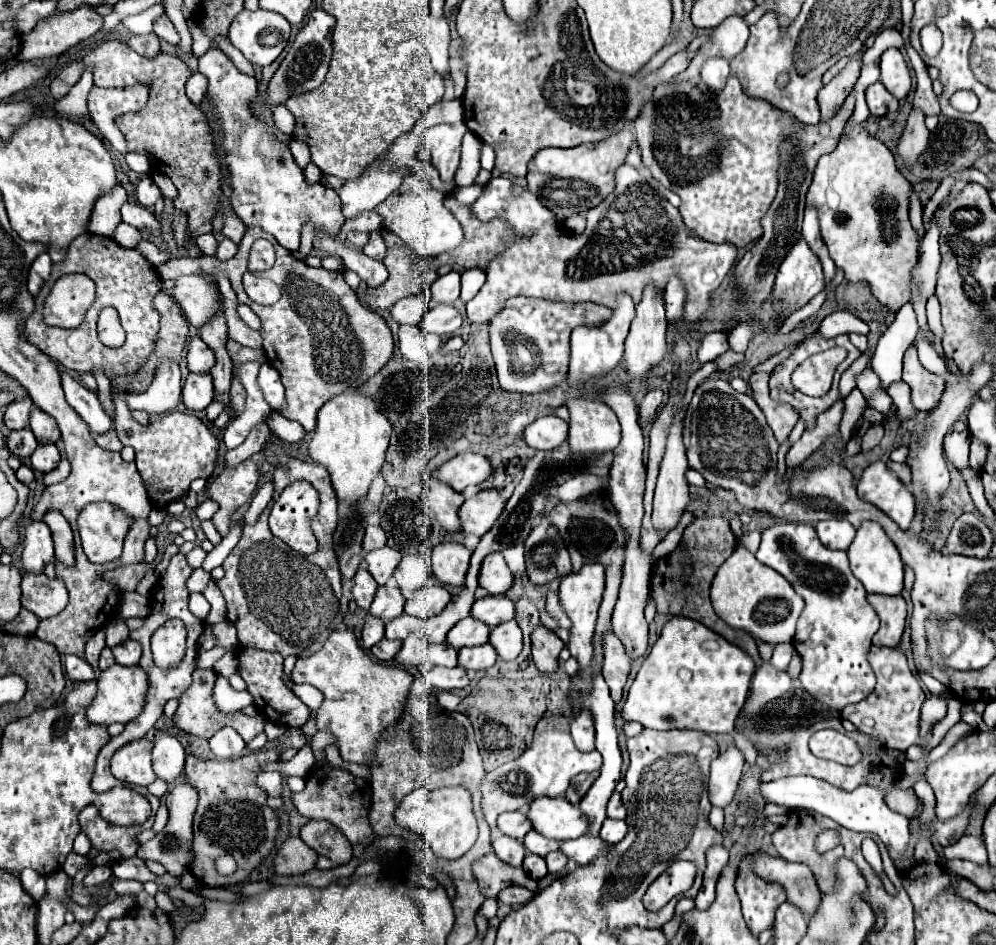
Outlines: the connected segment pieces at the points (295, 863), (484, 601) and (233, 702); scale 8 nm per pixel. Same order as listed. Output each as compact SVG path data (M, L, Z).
M288 837L276 855L274 867L280 875L302 875L316 867L318 853L314 853L300 837Z
M486 595L478 601L474 601L470 615L482 623L486 623L488 627L496 627L504 621L514 619L514 603L508 597L494 597L494 595Z
M218 675L216 679L216 687L214 687L214 701L216 701L216 707L224 713L234 713L234 711L240 711L244 709L246 705L252 705L254 699L248 691L236 691L230 687L228 679Z

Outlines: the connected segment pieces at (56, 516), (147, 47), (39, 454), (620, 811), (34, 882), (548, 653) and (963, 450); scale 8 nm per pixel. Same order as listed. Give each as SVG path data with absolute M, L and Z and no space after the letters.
M50 509L50 513L42 521L52 531L56 559L60 559L66 565L74 565L74 543L72 543L72 529L70 529L68 521L62 517L62 513L58 513L54 509Z
M150 33L150 35L128 35L126 43L146 57L154 57L160 51L160 43L158 43L158 37L154 33Z
M38 445L38 449L32 453L30 457L32 461L32 467L40 473L48 473L52 471L58 461L60 461L60 453L58 453L58 447L56 445Z
M612 793L610 801L608 801L608 817L610 819L624 819L626 817L626 809L622 805L620 793Z
M24 869L20 873L20 881L22 887L26 889L26 893L30 893L30 897L34 897L34 901L40 901L46 893L46 881L40 873L34 873L34 869Z
M544 625L536 627L532 633L532 657L540 673L558 671L558 655L564 649L564 643Z
M950 431L944 437L944 453L946 459L956 467L964 469L968 467L968 447L970 447L970 433L968 431Z

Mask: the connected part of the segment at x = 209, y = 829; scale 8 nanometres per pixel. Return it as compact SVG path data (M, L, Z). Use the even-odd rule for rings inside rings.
M274 743L268 745L268 749L242 755L234 761L204 761L194 755L186 757L184 777L200 797L194 815L194 851L198 853L198 859L192 865L192 875L196 875L196 879L200 879L204 885L222 887L244 883L246 877L274 849L280 819L266 805L268 793L256 785L256 777L262 773L262 765L280 759L280 751L282 745ZM222 855L232 855L238 863L236 873L230 877L216 871L216 859Z

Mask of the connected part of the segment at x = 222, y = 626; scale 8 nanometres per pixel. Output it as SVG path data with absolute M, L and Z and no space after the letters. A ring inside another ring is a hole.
M220 621L220 623L216 623L212 629L214 629L216 645L226 647L228 651L238 651L236 629L234 629L234 625L230 625L230 621Z

